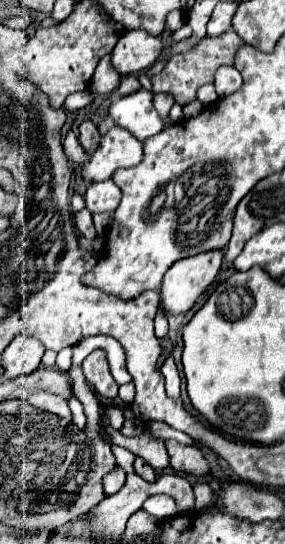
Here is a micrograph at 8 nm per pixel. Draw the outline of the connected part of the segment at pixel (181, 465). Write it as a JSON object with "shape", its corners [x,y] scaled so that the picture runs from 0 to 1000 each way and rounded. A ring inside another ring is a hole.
{"shape":[[[607,807],[579,811],[586,829],[600,836],[600,862],[621,869],[670,869],[670,873],[726,873],[740,866],[726,844],[684,818],[628,818]]]}

